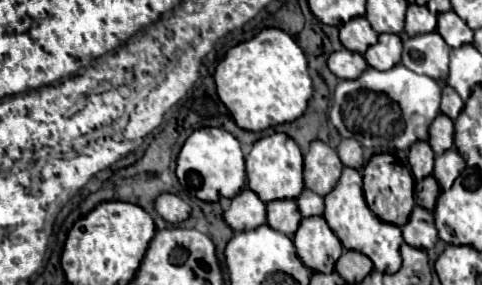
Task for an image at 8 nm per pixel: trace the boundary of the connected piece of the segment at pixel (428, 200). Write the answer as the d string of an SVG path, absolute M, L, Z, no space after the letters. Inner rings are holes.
M427 176L427 178L419 180L415 184L415 200L417 200L417 206L423 206L425 210L433 210L439 192L441 192L441 188L435 182L433 176Z

